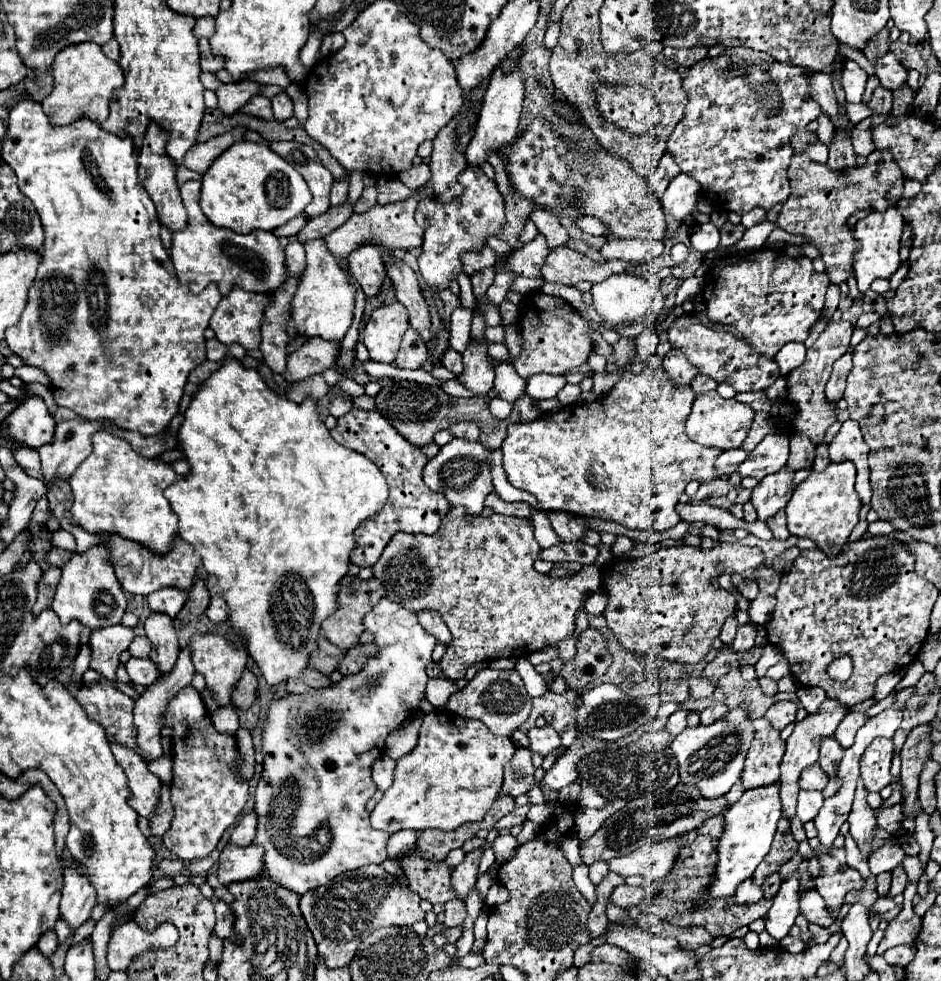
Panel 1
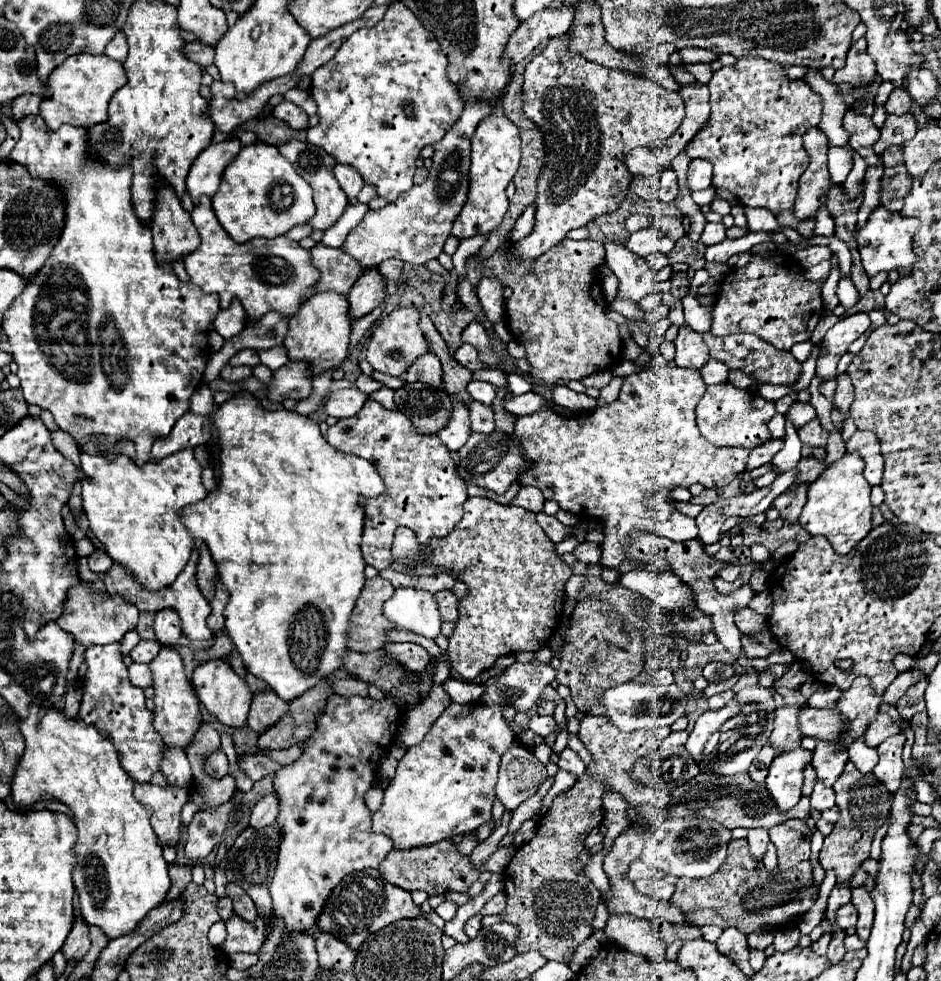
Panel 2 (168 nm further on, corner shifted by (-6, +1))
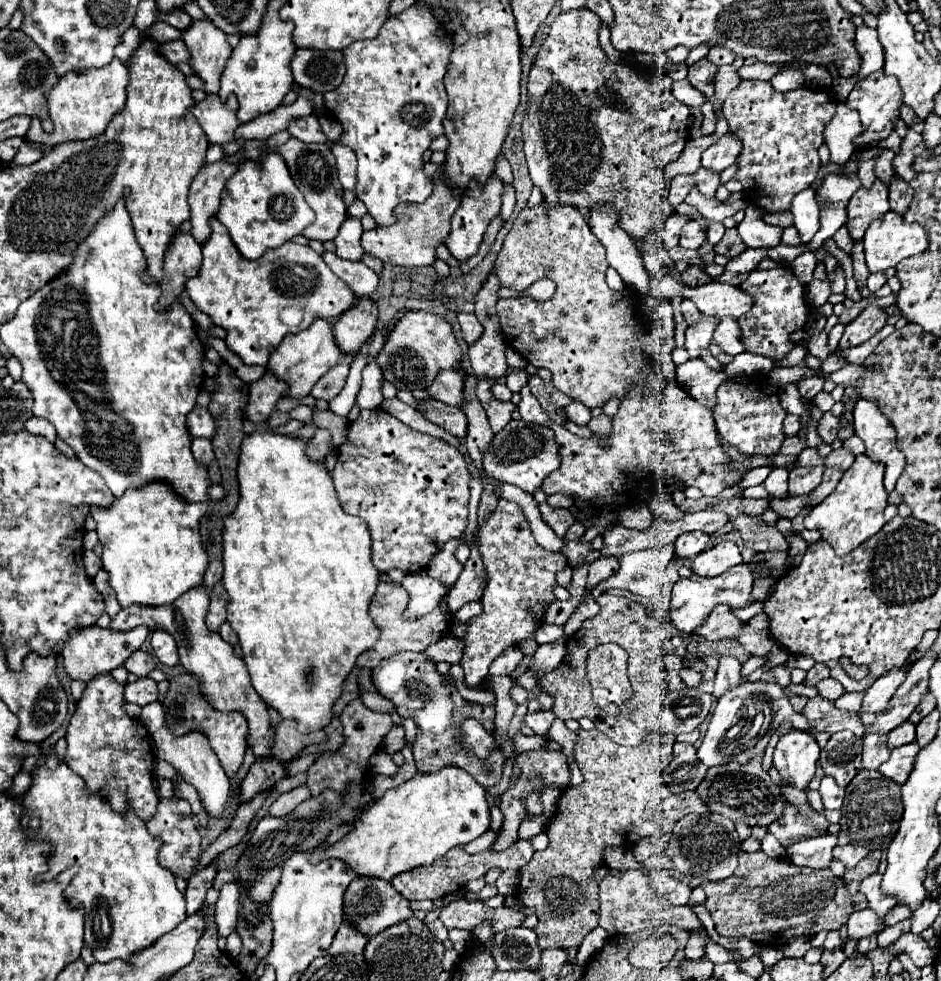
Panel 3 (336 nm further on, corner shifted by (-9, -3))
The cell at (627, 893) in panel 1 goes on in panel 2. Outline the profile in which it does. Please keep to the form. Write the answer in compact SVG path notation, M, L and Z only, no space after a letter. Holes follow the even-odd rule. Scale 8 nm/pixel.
M653 878L639 880L639 882L635 882L635 886L639 892L645 892L645 894L659 898L659 900L669 900L673 896L673 888L675 888L673 884L667 884L663 880L653 880Z

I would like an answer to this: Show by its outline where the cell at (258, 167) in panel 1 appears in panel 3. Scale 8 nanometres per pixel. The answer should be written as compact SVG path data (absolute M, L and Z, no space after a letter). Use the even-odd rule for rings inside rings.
M270 152L262 154L260 160L246 160L226 182L216 218L228 228L240 254L256 260L264 254L264 250L282 246L302 234L302 230L314 222L314 210L296 188L286 162L278 156L278 152Z

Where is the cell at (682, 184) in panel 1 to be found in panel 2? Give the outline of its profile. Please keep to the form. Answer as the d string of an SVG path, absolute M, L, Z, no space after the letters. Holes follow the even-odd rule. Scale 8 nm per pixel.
M695 158L689 164L687 172L687 184L691 190L705 190L711 186L711 176L713 176L713 166L707 160Z

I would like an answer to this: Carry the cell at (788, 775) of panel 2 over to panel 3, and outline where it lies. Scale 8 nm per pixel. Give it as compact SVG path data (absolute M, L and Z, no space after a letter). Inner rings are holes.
M790 730L784 734L774 750L774 768L778 770L782 784L798 790L806 790L816 772L820 758L820 746L810 732Z

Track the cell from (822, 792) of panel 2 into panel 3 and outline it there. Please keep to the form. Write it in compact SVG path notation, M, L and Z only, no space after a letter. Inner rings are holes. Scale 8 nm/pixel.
M826 776L822 778L822 784L820 784L820 796L822 796L822 802L824 802L824 808L828 810L836 810L842 806L842 798L844 798L844 788L840 788L834 778Z

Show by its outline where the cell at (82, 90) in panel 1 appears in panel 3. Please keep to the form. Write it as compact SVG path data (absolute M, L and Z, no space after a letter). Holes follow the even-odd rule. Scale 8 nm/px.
M114 58L108 66L102 68L86 68L86 70L72 70L66 72L58 84L48 90L48 112L54 122L52 132L44 132L42 120L34 118L30 124L30 130L26 132L26 140L56 146L68 140L88 140L98 134L102 134L118 110L122 110L126 102L126 84L128 84L128 68Z

